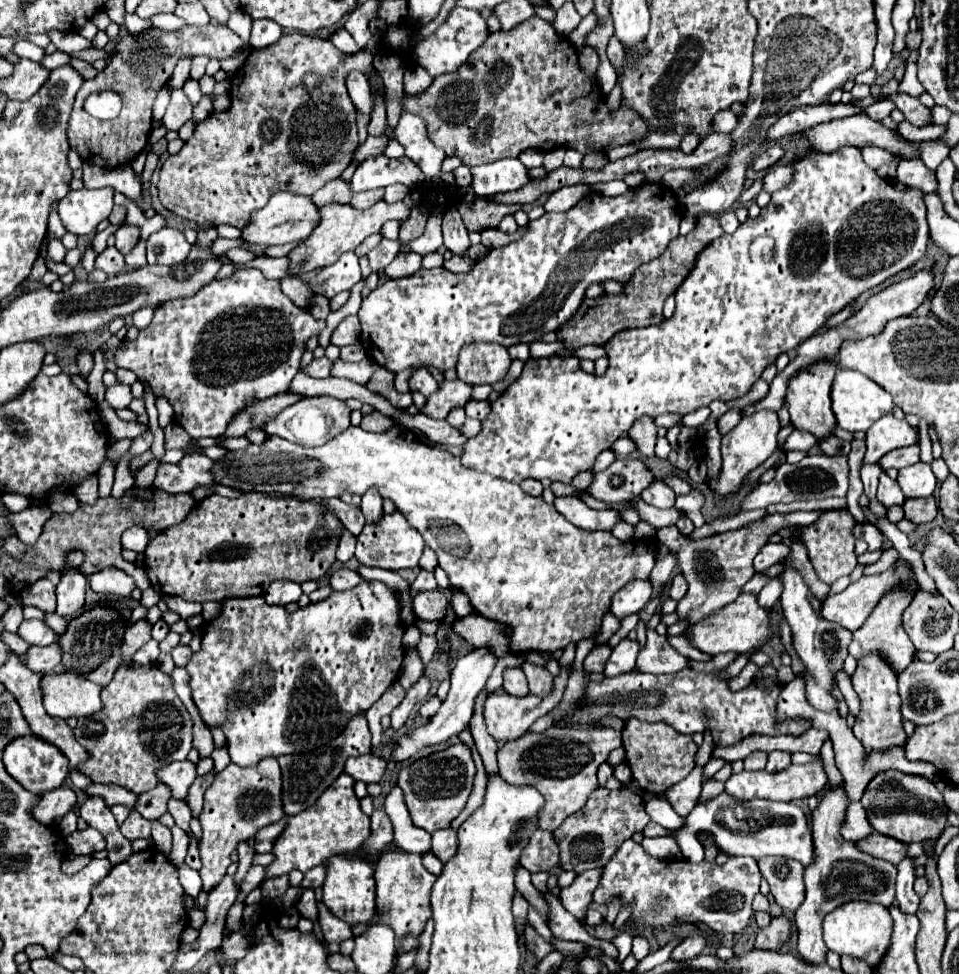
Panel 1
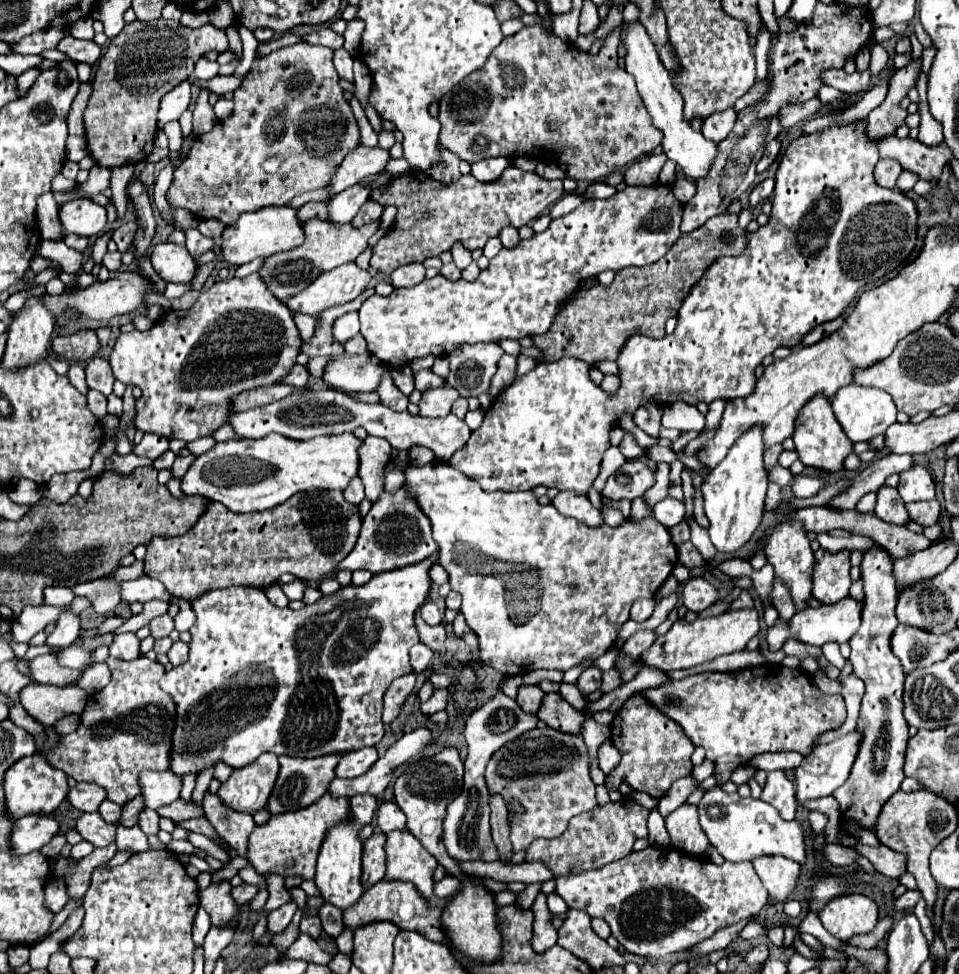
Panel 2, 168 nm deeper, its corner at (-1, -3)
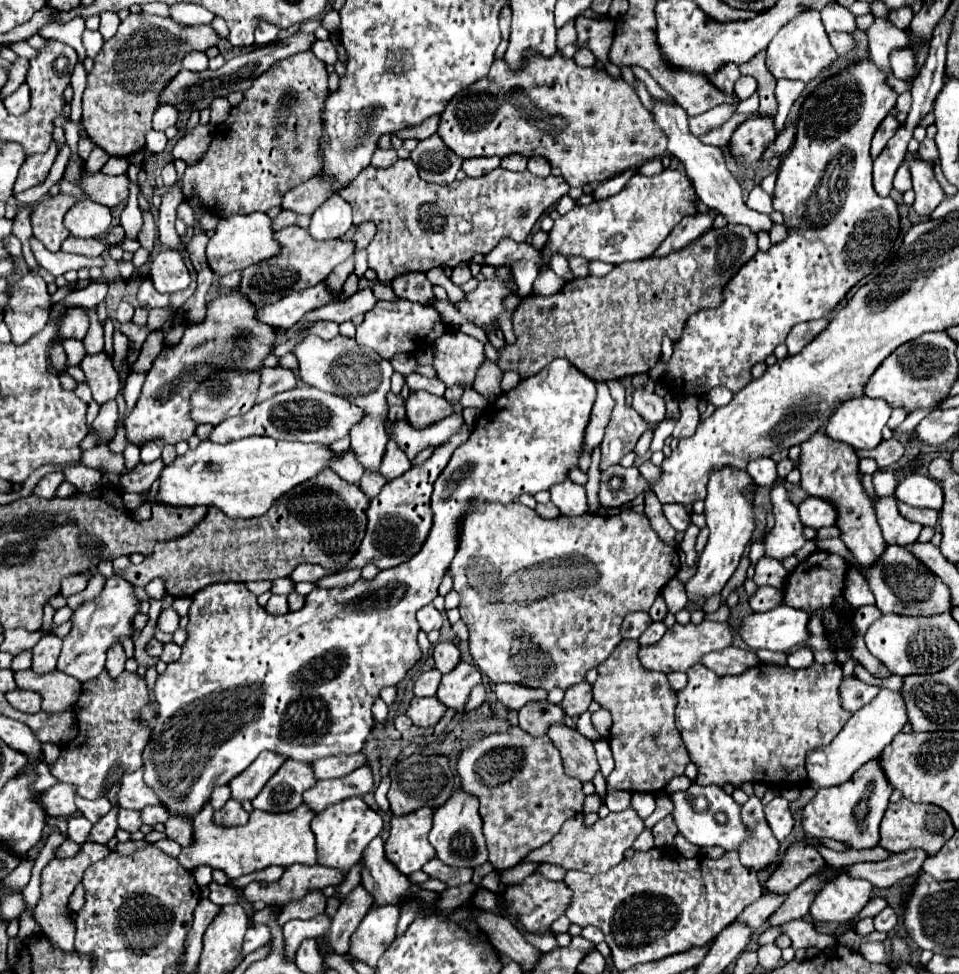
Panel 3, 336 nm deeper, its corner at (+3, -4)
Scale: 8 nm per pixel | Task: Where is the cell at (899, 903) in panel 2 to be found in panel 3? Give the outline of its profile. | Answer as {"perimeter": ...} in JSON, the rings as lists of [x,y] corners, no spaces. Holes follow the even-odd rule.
{"perimeter":[[[884,908],[876,918],[874,918],[874,928],[878,932],[892,932],[894,926],[898,924],[898,914],[892,908]]]}

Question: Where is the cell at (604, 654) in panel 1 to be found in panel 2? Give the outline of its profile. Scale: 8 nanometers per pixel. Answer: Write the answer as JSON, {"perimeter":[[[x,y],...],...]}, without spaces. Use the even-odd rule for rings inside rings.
{"perimeter":[[[596,665],[588,667],[588,669],[578,677],[576,685],[578,685],[578,689],[582,691],[582,695],[594,693],[594,691],[600,689],[600,685],[602,685],[602,671],[600,671]]]}

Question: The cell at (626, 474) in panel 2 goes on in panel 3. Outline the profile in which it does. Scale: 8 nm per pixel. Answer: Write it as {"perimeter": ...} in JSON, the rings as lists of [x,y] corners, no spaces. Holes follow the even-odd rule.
{"perimeter":[[[610,466],[608,470],[602,472],[598,498],[600,498],[602,506],[612,508],[612,506],[622,506],[622,504],[634,500],[648,488],[650,488],[648,482],[642,478],[642,474],[638,472],[636,466],[632,466],[632,468]]]}

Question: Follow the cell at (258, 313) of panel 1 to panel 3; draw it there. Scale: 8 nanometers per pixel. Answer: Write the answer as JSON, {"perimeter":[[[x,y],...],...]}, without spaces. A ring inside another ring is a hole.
{"perimeter":[[[240,294],[216,298],[208,304],[206,320],[202,324],[188,324],[184,338],[176,346],[160,352],[148,372],[134,410],[124,422],[132,444],[148,440],[176,444],[180,440],[188,440],[196,428],[190,418],[190,394],[196,390],[200,380],[206,380],[214,370],[262,368],[262,360],[272,352],[276,332],[274,328],[258,322],[254,314],[256,306]]]}

